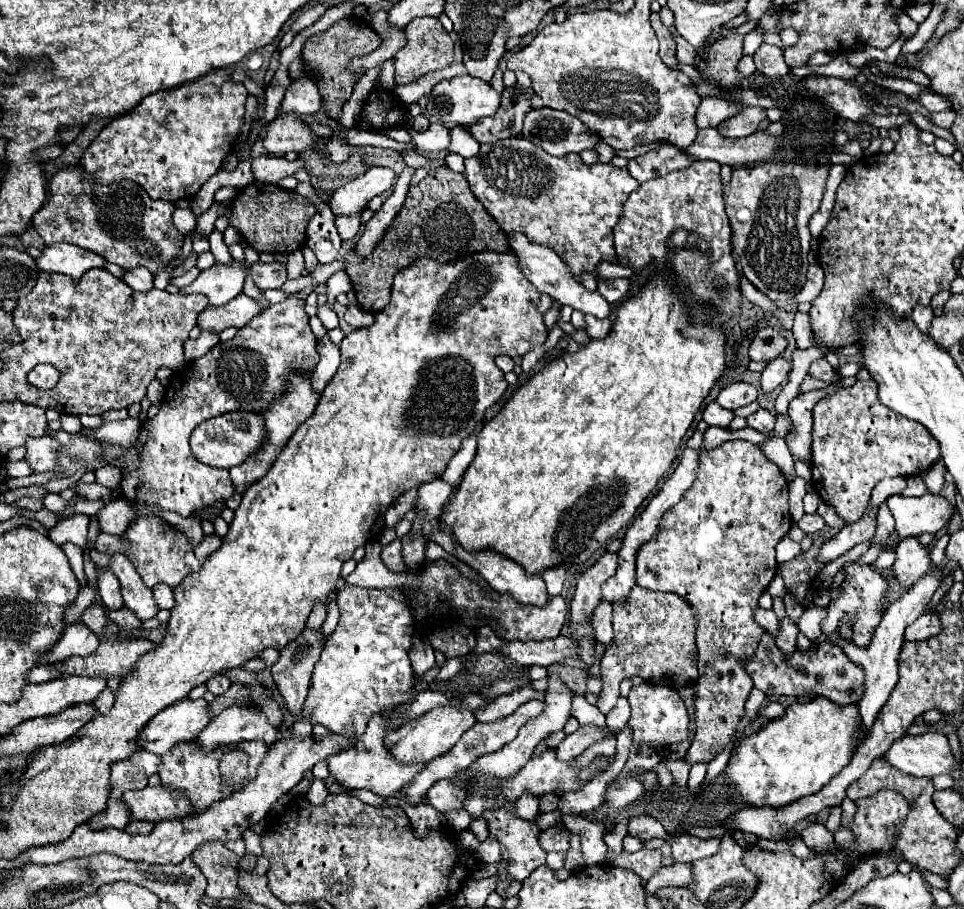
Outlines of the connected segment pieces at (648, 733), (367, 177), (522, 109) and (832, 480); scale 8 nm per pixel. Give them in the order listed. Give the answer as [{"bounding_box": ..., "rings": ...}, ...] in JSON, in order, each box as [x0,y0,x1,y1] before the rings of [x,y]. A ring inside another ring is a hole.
[{"bounding_box":[628,682,690,748],"rings":[[[642,682],[638,686],[632,686],[628,702],[632,706],[632,716],[628,720],[628,728],[632,730],[632,740],[638,744],[652,744],[658,748],[668,748],[670,744],[690,740],[690,716],[686,710],[686,704],[678,696],[674,688],[658,686],[650,682]]]},{"bounding_box":[330,168,394,216],"rings":[[[370,168],[364,176],[358,176],[356,180],[340,186],[330,200],[330,208],[334,214],[342,216],[358,214],[366,208],[370,198],[380,196],[382,192],[392,188],[392,184],[394,172],[390,168]]]},{"bounding_box":[466,88,530,144],"rings":[[[506,88],[498,112],[492,118],[482,118],[472,126],[466,126],[466,130],[480,144],[494,144],[504,138],[514,138],[522,132],[522,120],[530,110],[530,100],[524,98],[520,90]]]},{"bounding_box":[812,380,940,522],"rings":[[[858,380],[854,386],[838,388],[834,394],[824,396],[814,408],[814,430],[812,430],[812,486],[818,496],[834,506],[836,514],[846,522],[856,522],[866,510],[866,500],[872,488],[886,476],[918,476],[926,472],[940,458],[938,442],[922,424],[898,416],[878,400],[878,384],[874,380]]]}]

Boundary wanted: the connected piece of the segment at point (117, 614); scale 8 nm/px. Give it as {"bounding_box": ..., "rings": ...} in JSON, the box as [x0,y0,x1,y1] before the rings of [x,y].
{"bounding_box":[108,608,140,630],"rings":[[[120,608],[120,610],[108,610],[108,618],[120,628],[120,630],[138,630],[140,628],[140,620],[136,618],[136,614],[128,608]]]}

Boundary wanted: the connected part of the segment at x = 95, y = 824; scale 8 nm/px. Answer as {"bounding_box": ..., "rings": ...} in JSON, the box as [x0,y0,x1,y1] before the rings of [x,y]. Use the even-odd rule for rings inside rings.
{"bounding_box":[88,794,130,830],"rings":[[[110,794],[108,798],[108,806],[98,814],[90,818],[88,824],[94,830],[104,828],[124,828],[130,822],[130,818],[126,818],[126,808],[122,808],[122,800],[114,798],[114,794]]]}

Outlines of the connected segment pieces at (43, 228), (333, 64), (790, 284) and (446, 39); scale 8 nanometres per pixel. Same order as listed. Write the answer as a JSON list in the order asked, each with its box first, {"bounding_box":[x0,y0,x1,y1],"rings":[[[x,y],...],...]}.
[{"bounding_box":[32,166,180,274],"rings":[[[70,166],[50,180],[50,198],[34,214],[32,226],[46,244],[68,242],[96,252],[120,268],[144,266],[156,274],[180,252],[180,232],[172,224],[174,204],[152,200],[146,190],[128,180],[110,186],[90,186],[78,166]]]},{"bounding_box":[302,16,382,118],"rings":[[[356,16],[342,18],[336,24],[332,24],[328,30],[324,30],[322,34],[316,34],[306,40],[306,44],[302,48],[302,60],[304,60],[306,70],[318,78],[318,90],[322,94],[324,112],[330,118],[340,116],[342,104],[350,98],[354,84],[362,76],[362,74],[354,74],[348,70],[348,60],[352,56],[364,56],[364,54],[376,50],[380,44],[382,44],[382,38],[370,28],[370,24],[366,20],[356,18]]]},{"bounding_box":[722,162,830,302],"rings":[[[764,162],[734,168],[730,182],[722,188],[732,228],[732,256],[740,262],[742,276],[774,302],[794,298],[806,282],[812,238],[808,220],[820,208],[828,172],[830,166]]]},{"bounding_box":[394,16,454,86],"rings":[[[424,16],[424,18],[412,20],[404,28],[404,34],[406,34],[406,44],[394,56],[394,62],[396,62],[396,84],[398,86],[410,84],[412,80],[424,76],[428,72],[434,72],[434,70],[440,70],[440,68],[446,68],[446,66],[452,64],[454,44],[452,44],[452,38],[448,36],[448,32],[442,28],[438,18]]]}]

